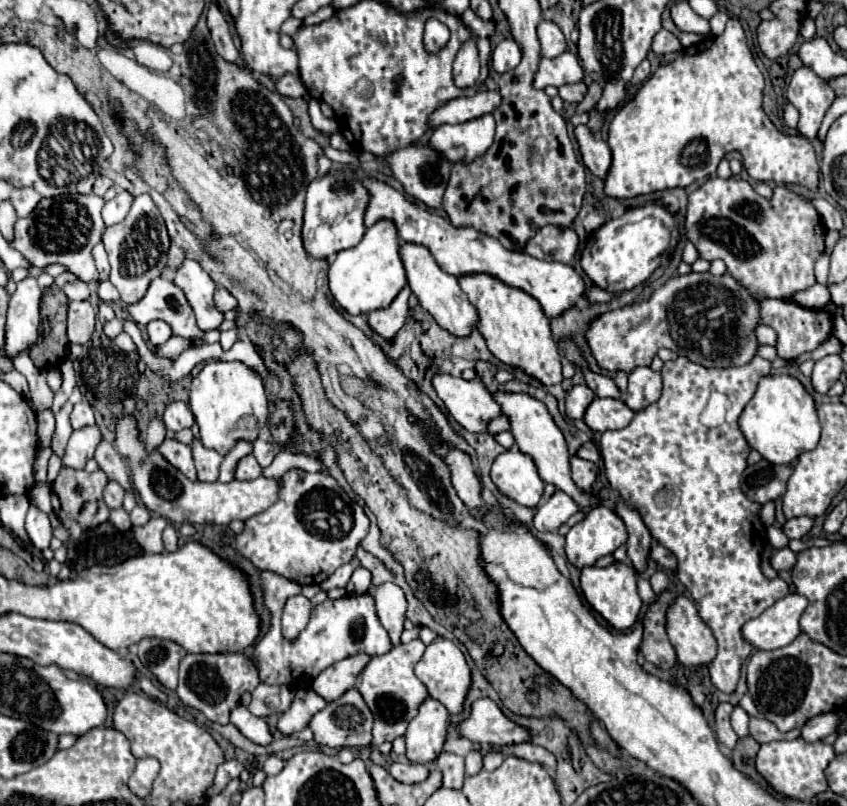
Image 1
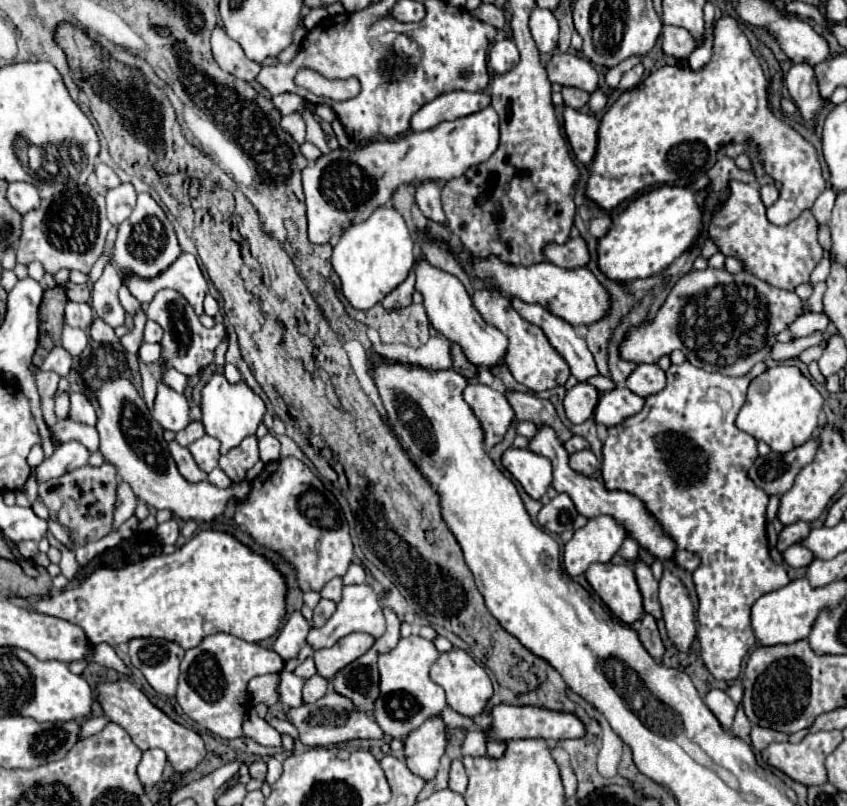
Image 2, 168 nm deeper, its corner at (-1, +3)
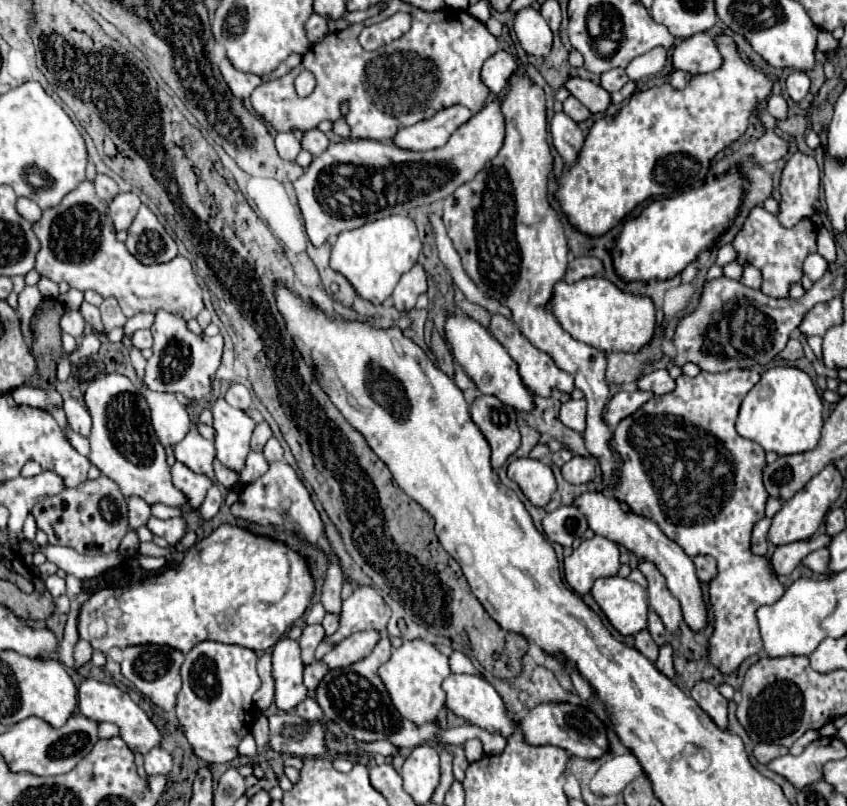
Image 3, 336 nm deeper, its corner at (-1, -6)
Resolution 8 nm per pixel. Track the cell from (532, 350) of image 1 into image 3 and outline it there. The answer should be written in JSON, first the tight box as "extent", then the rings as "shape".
{"extent":[489,314,573,396],"shape":[[[493,314],[493,318],[491,318],[491,326],[489,326],[489,332],[503,344],[503,348],[507,348],[507,352],[509,352],[509,356],[517,362],[517,366],[519,366],[519,374],[521,374],[521,378],[523,378],[523,382],[525,382],[525,386],[533,392],[533,394],[537,394],[537,396],[551,396],[553,392],[565,392],[565,394],[571,394],[573,392],[573,378],[571,378],[571,374],[567,374],[565,370],[561,370],[553,360],[551,360],[551,356],[549,354],[545,354],[545,352],[541,352],[541,350],[537,350],[515,326],[513,326],[513,322],[511,320],[507,320],[505,316],[501,316],[501,314]]]}

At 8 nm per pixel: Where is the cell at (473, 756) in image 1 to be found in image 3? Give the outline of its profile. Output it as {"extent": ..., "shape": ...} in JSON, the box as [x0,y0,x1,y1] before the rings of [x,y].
{"extent":[465,738,483,762],"shape":[[[477,738],[467,740],[467,742],[465,742],[465,756],[467,756],[469,762],[479,760],[479,758],[483,756],[483,744],[481,744],[481,740],[477,740]]]}

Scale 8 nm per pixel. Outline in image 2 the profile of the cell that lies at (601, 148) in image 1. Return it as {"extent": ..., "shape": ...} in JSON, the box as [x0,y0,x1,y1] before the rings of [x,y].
{"extent":[565,107,599,165],"shape":[[[565,107],[565,133],[567,133],[567,139],[573,147],[575,157],[585,165],[591,165],[593,159],[595,159],[597,141],[599,141],[597,131],[599,131],[597,117],[579,113],[577,109],[571,109],[571,107]]]}

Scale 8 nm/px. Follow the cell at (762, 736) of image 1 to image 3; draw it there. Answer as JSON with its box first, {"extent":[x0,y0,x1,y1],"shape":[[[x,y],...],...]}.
{"extent":[753,744,789,764],"shape":[[[757,744],[753,750],[753,756],[757,762],[761,764],[769,764],[773,758],[779,758],[783,754],[787,754],[789,750],[785,746],[777,746],[777,744]]]}

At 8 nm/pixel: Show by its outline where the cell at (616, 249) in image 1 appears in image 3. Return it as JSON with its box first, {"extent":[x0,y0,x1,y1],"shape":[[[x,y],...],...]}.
{"extent":[613,166,747,280],"shape":[[[731,166],[723,176],[717,176],[713,182],[707,182],[699,188],[693,188],[689,192],[683,192],[673,198],[661,198],[651,202],[637,218],[629,218],[623,224],[623,230],[615,242],[613,248],[613,264],[617,274],[623,280],[667,280],[683,272],[687,264],[691,264],[701,250],[707,250],[709,246],[715,244],[715,240],[727,230],[727,224],[737,216],[737,210],[741,206],[743,198],[743,188],[745,188],[747,176],[741,166]]]}

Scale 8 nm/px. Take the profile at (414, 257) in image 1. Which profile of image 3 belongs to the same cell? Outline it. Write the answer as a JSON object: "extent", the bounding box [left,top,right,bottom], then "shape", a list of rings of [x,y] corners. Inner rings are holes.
{"extent":[445,314,535,412],"shape":[[[453,314],[447,318],[445,324],[445,334],[447,340],[453,348],[453,356],[457,360],[457,364],[461,364],[461,368],[469,374],[469,378],[475,382],[475,386],[483,392],[483,394],[491,394],[495,398],[499,398],[503,404],[519,410],[519,412],[533,412],[535,410],[535,400],[531,390],[523,384],[519,372],[517,372],[517,364],[511,360],[509,352],[491,336],[491,332],[487,328],[483,328],[479,322],[467,318],[465,314]],[[489,374],[491,382],[485,384],[483,376]]]}

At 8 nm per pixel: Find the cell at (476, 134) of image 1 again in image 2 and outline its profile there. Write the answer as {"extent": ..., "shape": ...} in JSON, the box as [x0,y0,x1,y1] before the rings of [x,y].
{"extent":[303,107,499,245],"shape":[[[485,107],[483,111],[477,111],[473,115],[455,119],[455,121],[443,121],[437,127],[423,131],[423,133],[409,133],[407,137],[401,137],[397,141],[373,141],[363,147],[359,147],[355,153],[349,153],[347,149],[335,149],[329,155],[321,155],[313,165],[303,169],[303,189],[305,189],[306,217],[309,221],[309,241],[323,245],[323,243],[335,243],[347,227],[361,223],[363,215],[365,219],[381,205],[389,201],[393,191],[401,183],[421,183],[425,179],[437,179],[447,181],[453,177],[463,175],[469,167],[483,163],[491,157],[491,153],[499,145],[499,117],[491,107]]]}

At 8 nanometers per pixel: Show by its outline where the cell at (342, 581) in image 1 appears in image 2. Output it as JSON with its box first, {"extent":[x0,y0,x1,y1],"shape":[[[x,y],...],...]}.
{"extent":[321,577,343,603],"shape":[[[335,577],[329,583],[325,583],[325,587],[321,589],[321,597],[331,599],[331,601],[337,603],[341,599],[341,589],[343,589],[343,579],[341,577]]]}

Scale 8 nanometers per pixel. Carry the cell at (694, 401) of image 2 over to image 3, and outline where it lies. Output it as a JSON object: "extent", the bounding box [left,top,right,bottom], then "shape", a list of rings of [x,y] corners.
{"extent":[613,368,785,674],"shape":[[[735,368],[735,370],[731,370],[731,372],[717,372],[717,374],[701,372],[701,374],[695,376],[695,378],[689,378],[689,376],[681,374],[681,376],[677,378],[677,388],[675,388],[673,392],[663,394],[663,396],[653,396],[653,398],[651,398],[647,404],[643,404],[637,412],[633,412],[631,416],[623,418],[623,420],[617,424],[615,432],[613,432],[613,446],[615,446],[615,450],[623,456],[623,466],[621,466],[621,470],[619,470],[621,482],[619,482],[617,488],[615,488],[615,498],[621,500],[621,502],[625,502],[635,514],[645,516],[645,518],[657,522],[657,526],[661,528],[661,532],[663,532],[669,540],[673,540],[675,544],[679,544],[687,556],[693,558],[693,556],[699,556],[699,554],[709,554],[709,556],[713,556],[713,558],[717,560],[719,572],[717,572],[717,576],[709,582],[711,604],[713,604],[713,610],[715,610],[715,632],[713,632],[711,642],[709,642],[709,644],[711,644],[711,646],[709,646],[709,658],[711,658],[711,662],[713,662],[721,672],[725,672],[725,674],[737,670],[739,664],[741,664],[747,656],[761,652],[763,642],[761,642],[761,636],[759,636],[759,624],[757,624],[755,610],[757,610],[759,606],[763,606],[763,604],[775,604],[775,602],[783,596],[783,592],[785,592],[783,586],[781,586],[781,582],[777,580],[773,568],[771,568],[771,562],[769,562],[767,558],[763,558],[763,556],[751,554],[751,550],[749,550],[751,528],[753,528],[753,524],[755,524],[757,520],[761,520],[761,518],[765,516],[765,502],[767,502],[767,498],[769,498],[767,490],[763,488],[763,468],[767,466],[767,462],[765,462],[765,450],[763,450],[759,444],[755,444],[753,440],[747,440],[747,438],[743,438],[743,436],[737,434],[737,430],[735,430],[735,418],[737,418],[737,412],[739,412],[741,400],[745,398],[745,394],[747,394],[757,382],[759,382],[759,374],[757,374],[755,370],[739,370],[739,368]]]}

